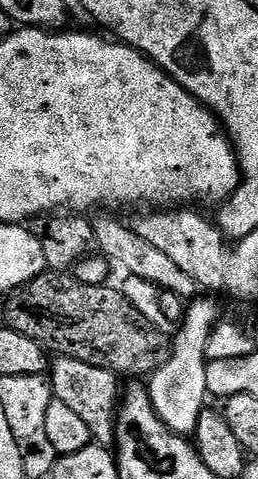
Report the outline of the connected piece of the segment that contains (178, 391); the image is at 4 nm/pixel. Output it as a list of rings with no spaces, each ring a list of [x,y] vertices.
[[[205,297],[209,299],[196,298],[190,302],[191,306],[183,321],[183,325],[176,330],[174,334],[169,361],[165,362],[161,366],[160,370],[155,371],[149,377],[147,386],[149,389],[149,396],[152,399],[152,404],[155,405],[156,412],[159,413],[159,417],[164,421],[173,432],[177,435],[184,435],[186,437],[192,436],[198,427],[199,417],[205,410],[207,403],[205,399],[208,398],[207,387],[207,367],[209,360],[207,358],[208,343],[215,330],[215,326],[220,322],[221,316],[219,316],[219,307],[211,299],[211,297]]]

